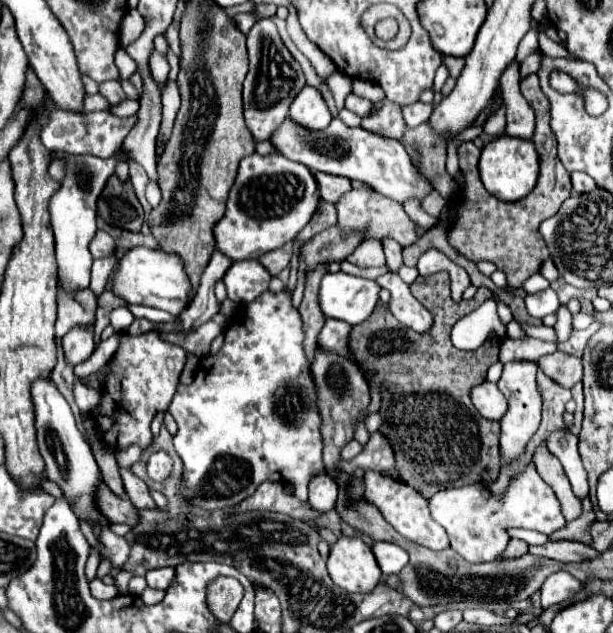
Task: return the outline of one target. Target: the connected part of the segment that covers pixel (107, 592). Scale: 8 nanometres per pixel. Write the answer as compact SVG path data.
M100 578L90 580L90 590L92 590L92 596L98 598L98 600L108 600L108 598L114 598L114 596L118 594L116 586L108 586L108 584L104 584Z

